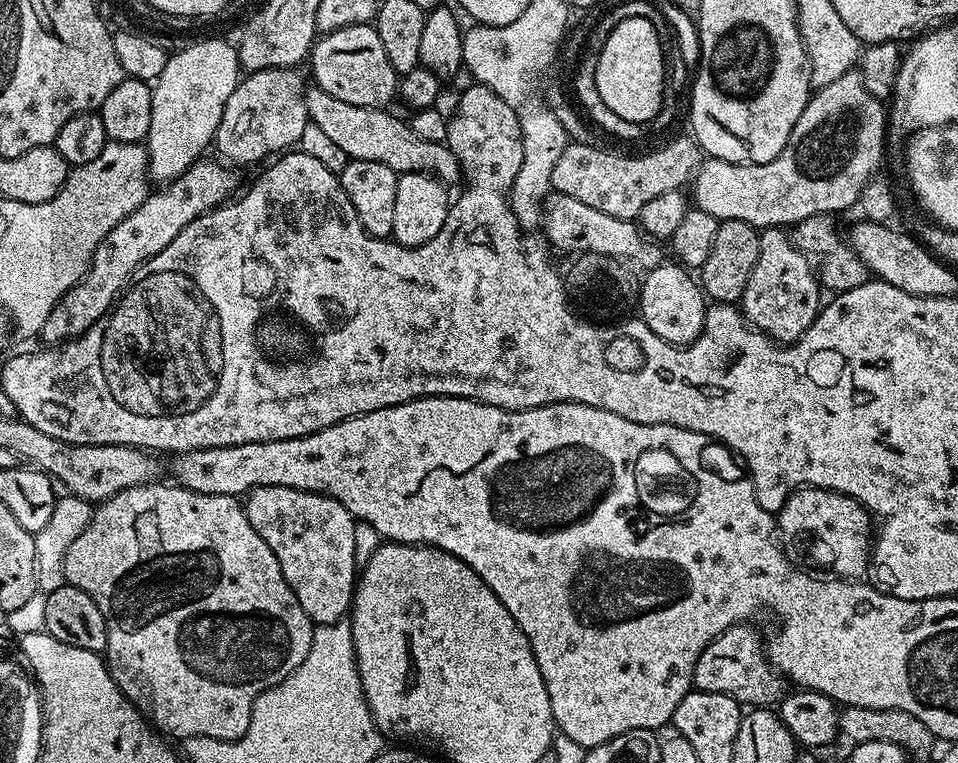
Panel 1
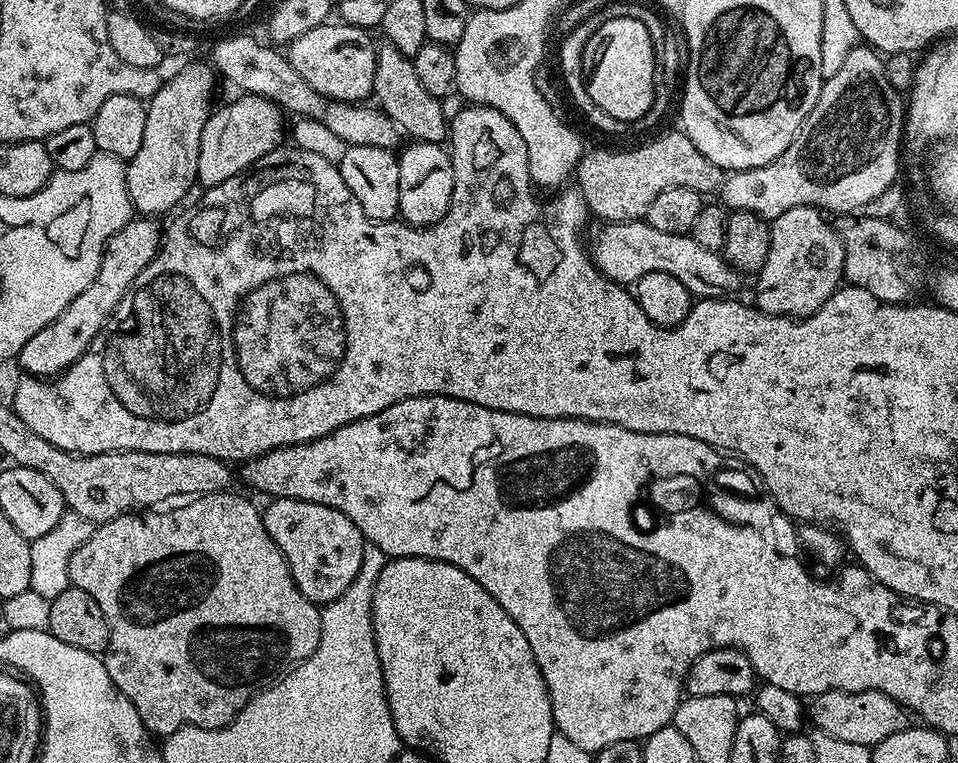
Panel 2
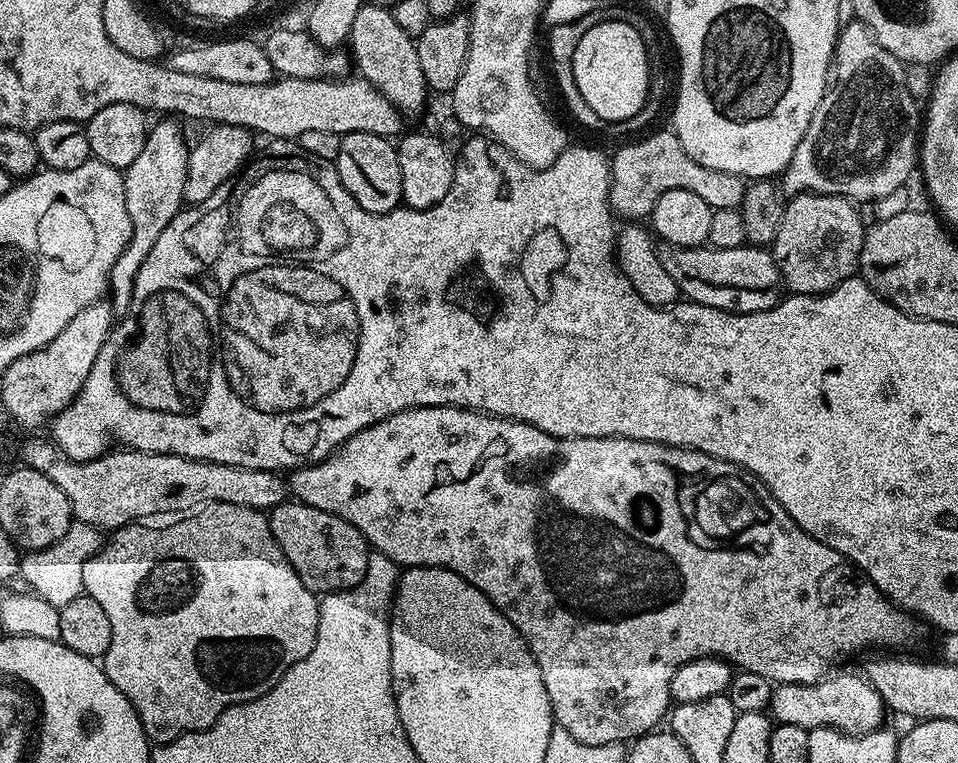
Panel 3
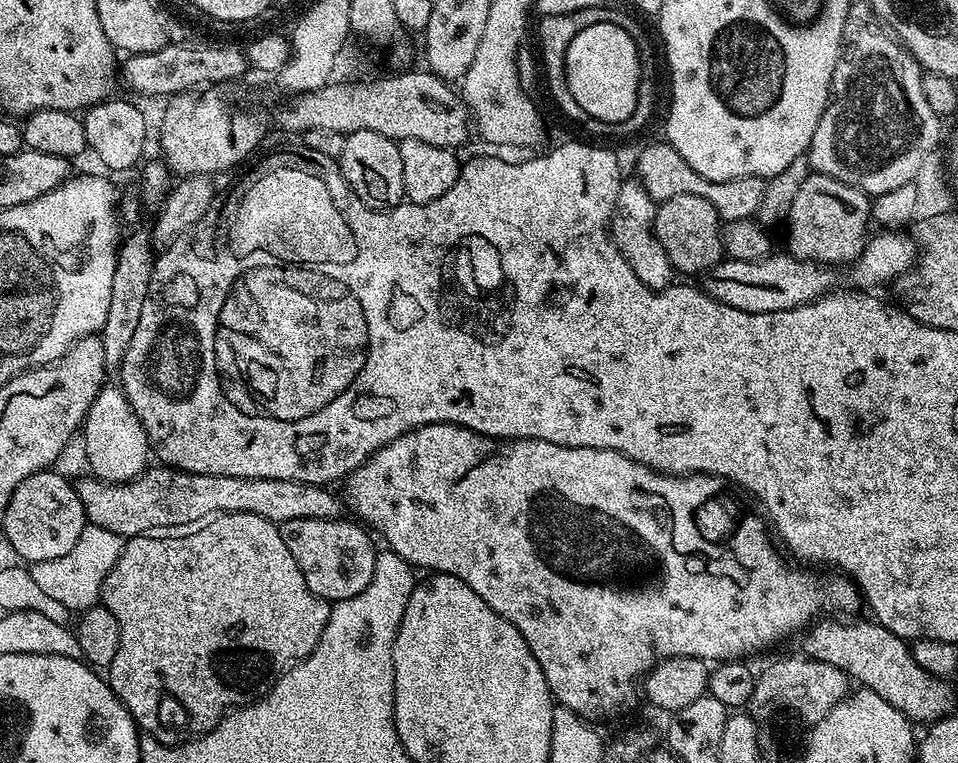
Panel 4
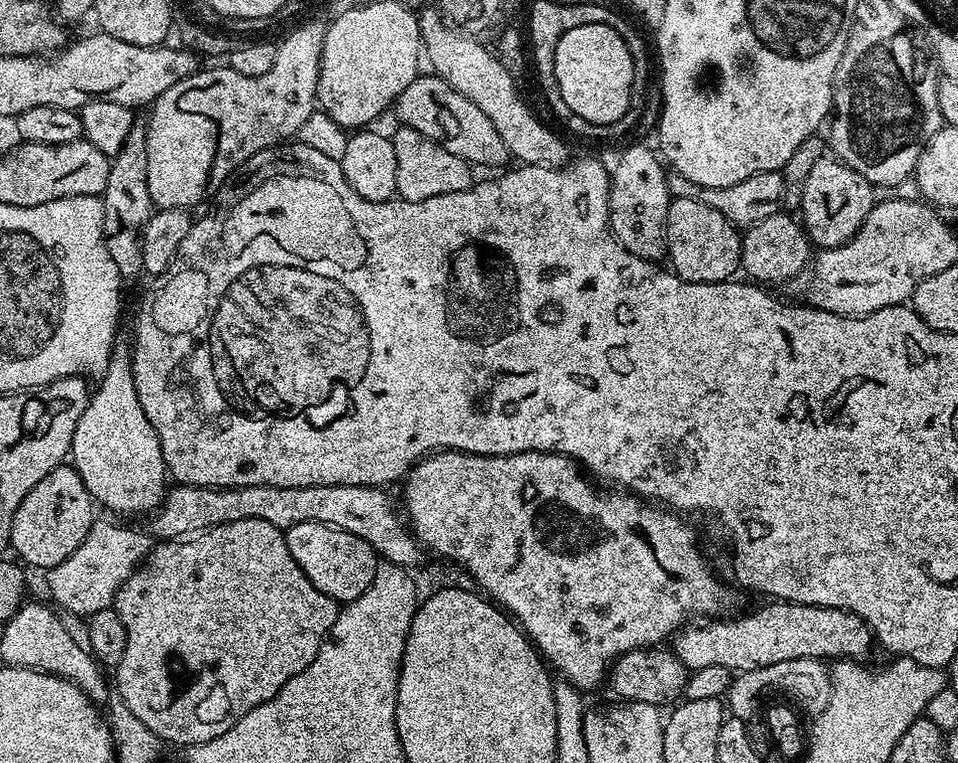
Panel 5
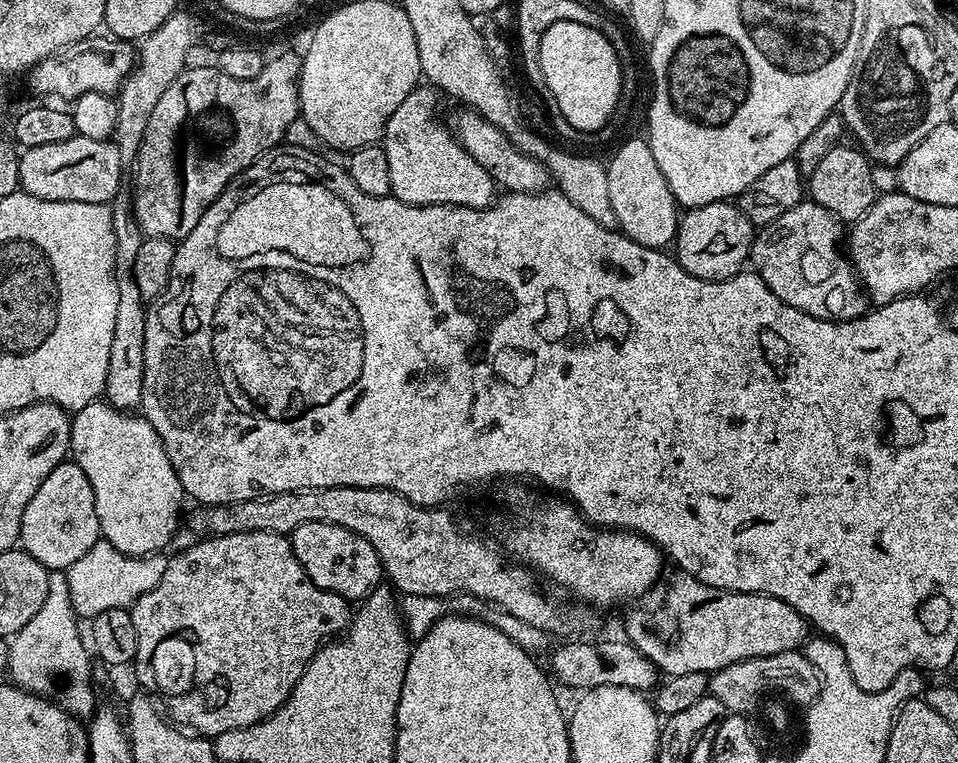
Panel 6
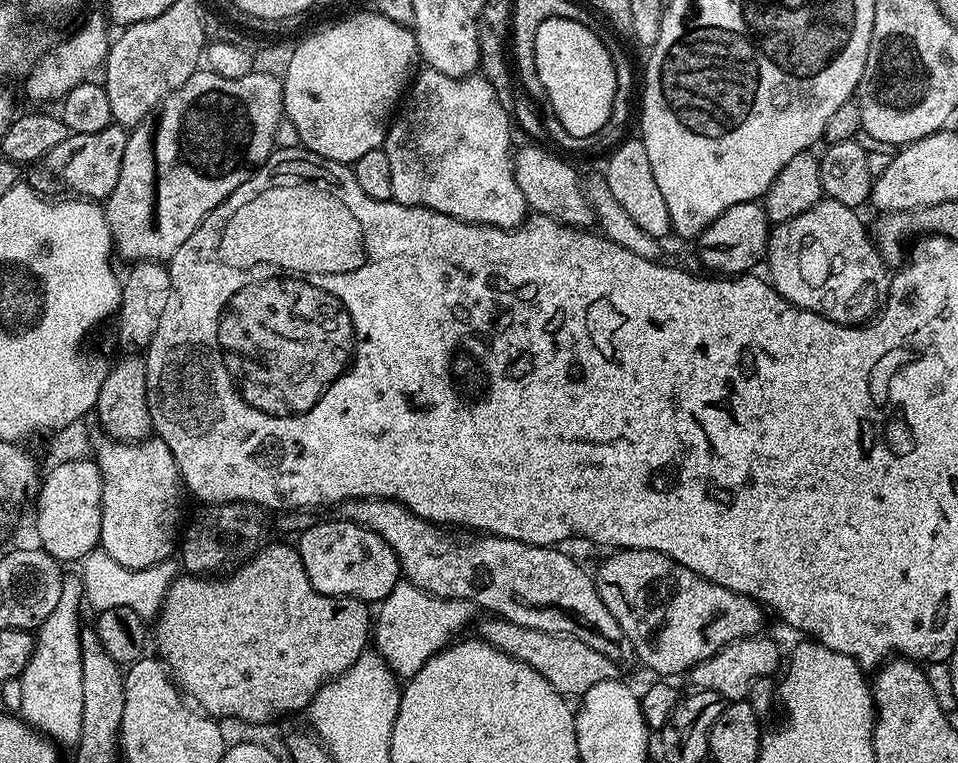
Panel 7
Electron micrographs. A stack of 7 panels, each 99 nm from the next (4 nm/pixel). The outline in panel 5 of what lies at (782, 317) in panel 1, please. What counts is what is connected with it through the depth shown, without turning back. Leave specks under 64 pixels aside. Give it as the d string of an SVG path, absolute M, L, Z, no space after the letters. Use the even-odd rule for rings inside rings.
M825 154L811 167L803 187L798 216L808 233L809 241L817 249L837 248L850 239L862 226L874 203L874 186L862 174L850 170L842 161Z

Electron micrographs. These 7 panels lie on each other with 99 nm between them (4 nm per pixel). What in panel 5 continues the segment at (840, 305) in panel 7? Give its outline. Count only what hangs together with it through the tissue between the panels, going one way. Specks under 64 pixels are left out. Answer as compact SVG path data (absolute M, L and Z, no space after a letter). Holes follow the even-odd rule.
M788 210L770 214L770 218L762 218L762 222L754 222L754 226L743 229L740 237L740 267L743 275L764 286L784 284L796 275L799 277L809 267L813 252L803 223Z

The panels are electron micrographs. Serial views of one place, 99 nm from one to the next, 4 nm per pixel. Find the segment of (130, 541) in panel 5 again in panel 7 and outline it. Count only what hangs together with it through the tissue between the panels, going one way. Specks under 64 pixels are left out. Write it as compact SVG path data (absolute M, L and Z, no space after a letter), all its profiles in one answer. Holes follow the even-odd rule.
M99 546L79 561L78 568L87 607L96 608L97 613L115 608L129 608L145 618L155 617L159 613L164 595L178 575L175 559L169 558L145 568L127 568L114 562L114 558L110 558L110 554L106 554Z

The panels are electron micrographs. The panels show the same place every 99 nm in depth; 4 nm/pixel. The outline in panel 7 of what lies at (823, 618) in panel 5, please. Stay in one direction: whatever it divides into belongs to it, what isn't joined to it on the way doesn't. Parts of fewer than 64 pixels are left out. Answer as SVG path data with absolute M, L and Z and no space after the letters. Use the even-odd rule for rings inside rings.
M625 548L623 550L613 551L600 564L600 569L594 572L596 581L596 589L602 598L602 602L606 602L606 610L610 610L610 614L614 614L614 622L618 622L618 626L622 626L622 630L626 634L626 638L632 644L632 651L635 659L641 660L646 667L652 672L657 672L660 678L676 678L679 674L687 673L689 668L702 663L706 658L710 658L714 654L718 654L718 650L722 650L726 645L731 644L733 640L745 640L747 636L759 636L764 624L765 609L759 600L751 600L748 596L738 594L734 590L726 590L726 586L718 586L714 582L710 582L706 578L702 578L698 574L694 574L694 570L690 570L686 566L682 566L678 562L671 560L666 554L658 554L654 550L638 550L637 548Z

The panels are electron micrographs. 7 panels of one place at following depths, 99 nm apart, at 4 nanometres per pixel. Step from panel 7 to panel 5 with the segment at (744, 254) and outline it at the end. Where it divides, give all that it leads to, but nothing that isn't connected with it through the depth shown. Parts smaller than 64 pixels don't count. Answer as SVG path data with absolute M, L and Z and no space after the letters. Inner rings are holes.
M675 198L666 214L666 260L671 271L680 279L695 284L722 284L733 279L735 272L741 271L740 267L740 237L736 225L732 224L714 206L706 206L694 198Z

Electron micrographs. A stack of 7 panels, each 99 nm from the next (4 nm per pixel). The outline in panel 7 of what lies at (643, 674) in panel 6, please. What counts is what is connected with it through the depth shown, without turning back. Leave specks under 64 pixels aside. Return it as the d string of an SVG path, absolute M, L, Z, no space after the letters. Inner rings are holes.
M484 619L478 624L479 639L510 654L510 658L526 662L526 666L538 670L538 674L542 674L542 678L546 678L546 682L550 682L550 686L554 686L554 690L558 690L565 698L582 698L598 682L617 679L617 661L606 658L606 654L598 654L598 650L586 646L586 642L578 642L578 638L561 636L555 632L539 632L533 628L518 626L509 620Z

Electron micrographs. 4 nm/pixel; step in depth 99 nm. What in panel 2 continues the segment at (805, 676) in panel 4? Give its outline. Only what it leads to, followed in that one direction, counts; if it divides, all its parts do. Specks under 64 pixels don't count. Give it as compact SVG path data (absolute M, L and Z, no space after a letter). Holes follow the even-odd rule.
M834 690L811 697L810 724L817 732L830 734L830 738L842 738L842 742L858 742L875 746L882 738L898 734L898 730L909 727L909 713L894 698L881 692L843 692Z

